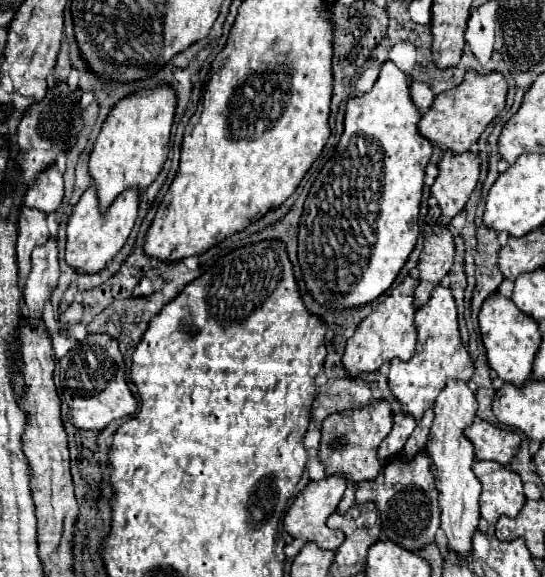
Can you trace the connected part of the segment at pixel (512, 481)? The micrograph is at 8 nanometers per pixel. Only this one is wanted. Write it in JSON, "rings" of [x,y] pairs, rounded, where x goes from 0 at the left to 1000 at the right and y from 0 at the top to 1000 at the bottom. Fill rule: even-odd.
{"rings":[[[870,799],[866,816],[884,834],[881,889],[899,910],[910,910],[917,893],[943,896],[961,879],[958,830],[947,816],[906,799]]]}

